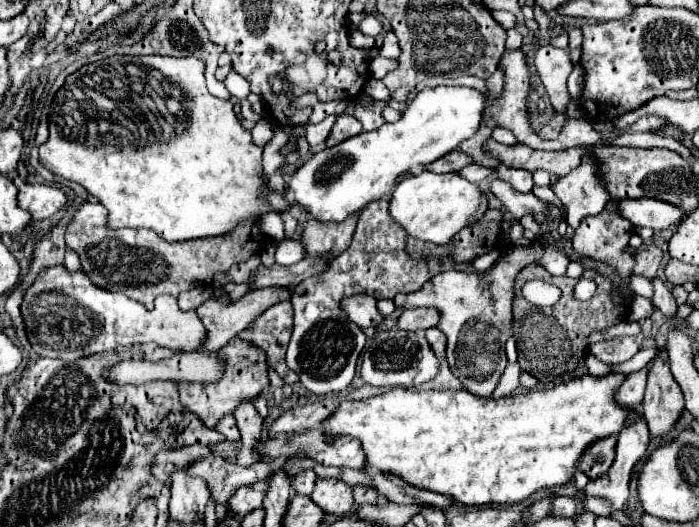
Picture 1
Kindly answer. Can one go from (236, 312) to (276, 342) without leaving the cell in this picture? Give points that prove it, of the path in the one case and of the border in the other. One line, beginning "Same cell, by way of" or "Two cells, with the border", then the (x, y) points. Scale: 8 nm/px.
Two cells, with the border (238, 336), (241, 331), (248, 329), (253, 324), (253, 321), (265, 313), (269, 307), (273, 308), (273, 305), (281, 301), (290, 300)

